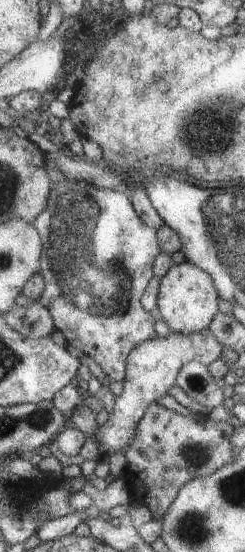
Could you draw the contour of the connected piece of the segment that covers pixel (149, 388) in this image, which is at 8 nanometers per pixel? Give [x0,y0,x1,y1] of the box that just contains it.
[95,328,223,460]

